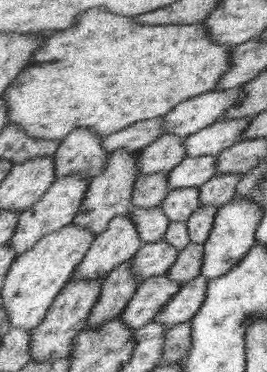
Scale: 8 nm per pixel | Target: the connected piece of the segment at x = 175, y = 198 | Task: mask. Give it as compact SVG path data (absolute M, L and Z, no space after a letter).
M197 186L171 190L169 195L159 203L159 208L163 209L172 222L187 221L191 213L200 207Z

